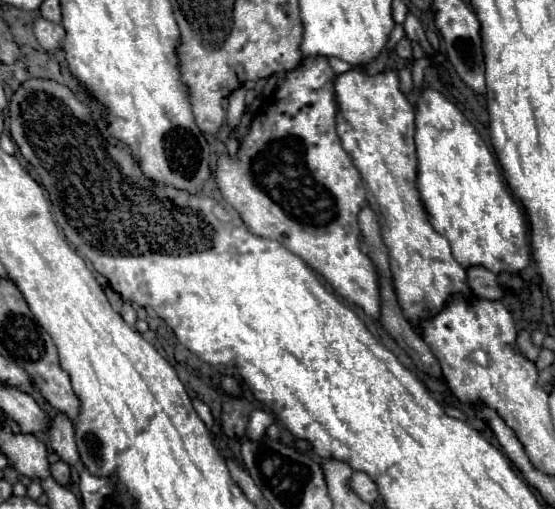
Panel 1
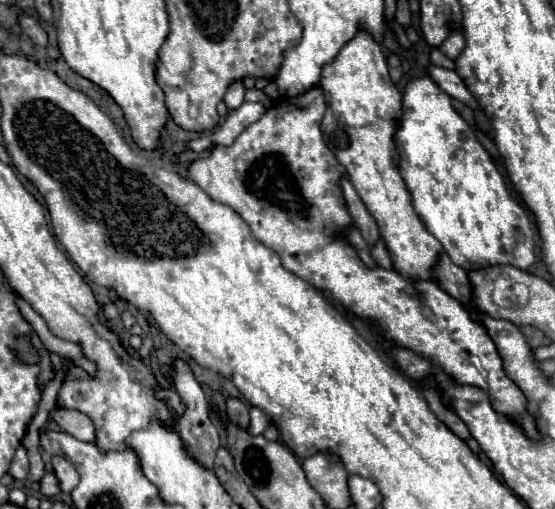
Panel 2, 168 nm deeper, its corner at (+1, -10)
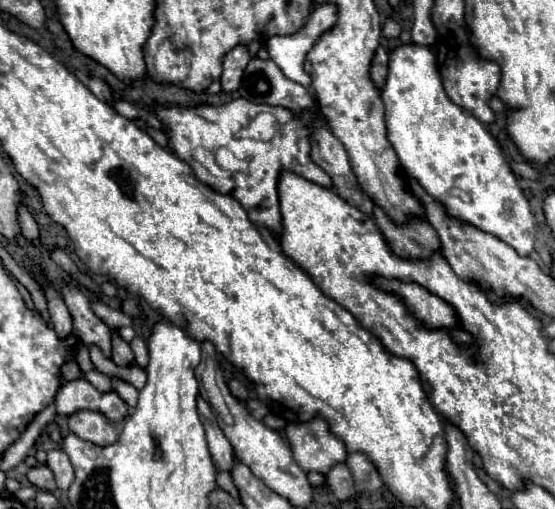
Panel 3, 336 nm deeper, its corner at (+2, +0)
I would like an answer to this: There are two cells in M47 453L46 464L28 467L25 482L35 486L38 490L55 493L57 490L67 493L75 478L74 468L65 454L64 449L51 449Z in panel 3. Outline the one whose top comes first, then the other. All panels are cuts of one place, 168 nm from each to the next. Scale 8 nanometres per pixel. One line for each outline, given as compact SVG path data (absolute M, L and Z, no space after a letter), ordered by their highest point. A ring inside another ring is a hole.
M51 449L47 453L46 466L51 469L59 492L67 493L75 478L74 468L64 449Z
M46 464L36 465L36 467L28 467L25 471L27 471L27 479L24 479L25 482L30 483L40 491L46 490L50 493L57 492L58 487L55 482L54 474Z

